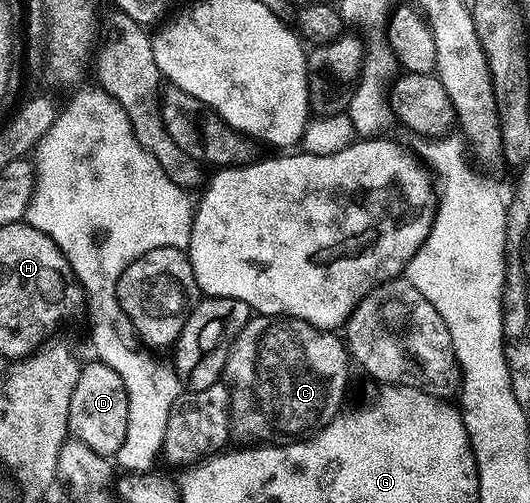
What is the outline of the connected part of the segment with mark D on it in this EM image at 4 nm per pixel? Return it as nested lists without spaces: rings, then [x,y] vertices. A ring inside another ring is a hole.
[[[99,360],[90,361],[90,365],[82,364],[79,379],[71,391],[69,431],[76,440],[91,447],[91,451],[112,458],[119,451],[119,447],[123,447],[123,439],[127,439],[127,387],[114,369],[107,367]]]

